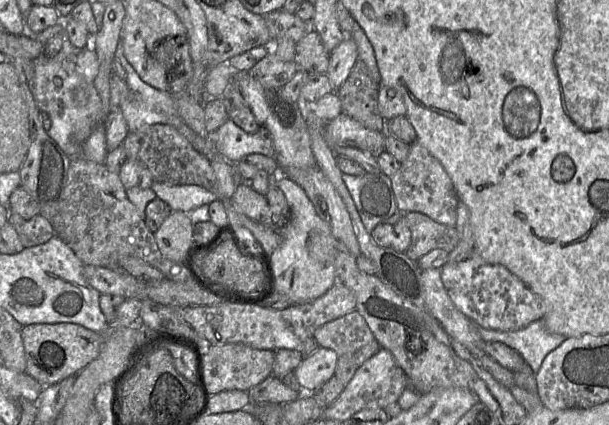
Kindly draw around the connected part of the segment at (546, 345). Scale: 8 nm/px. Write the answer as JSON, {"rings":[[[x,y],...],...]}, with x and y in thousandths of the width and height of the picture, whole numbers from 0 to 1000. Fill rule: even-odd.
{"rings":[[[882,753],[846,779],[818,779],[782,767],[796,805],[823,805],[849,826],[880,880],[893,842],[931,795],[901,781],[892,753]]]}

